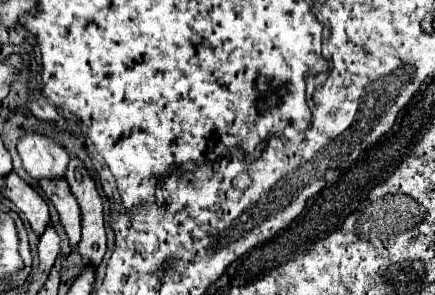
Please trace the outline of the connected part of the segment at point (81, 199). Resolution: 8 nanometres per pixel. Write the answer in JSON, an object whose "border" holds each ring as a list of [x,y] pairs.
{"border":[[[76,157],[70,159],[66,169],[66,181],[80,205],[82,211],[82,239],[80,253],[84,263],[100,263],[106,251],[106,229],[104,229],[104,213],[102,213],[102,197],[96,189],[96,181],[84,163]]]}

